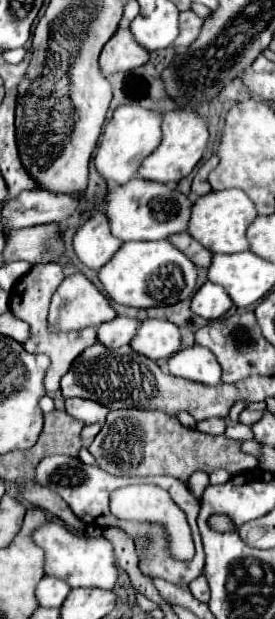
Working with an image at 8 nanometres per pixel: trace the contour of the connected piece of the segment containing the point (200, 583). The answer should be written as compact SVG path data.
M198 576L196 580L190 582L190 592L200 602L208 602L210 600L210 590L208 590L208 584L206 584L204 576Z

